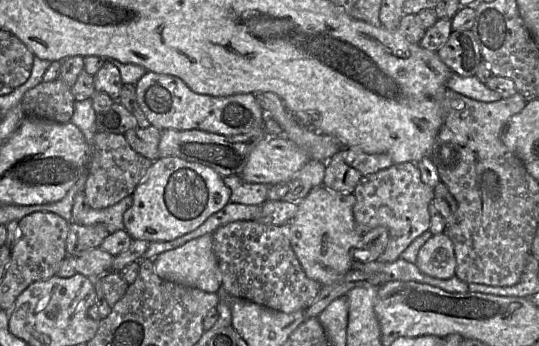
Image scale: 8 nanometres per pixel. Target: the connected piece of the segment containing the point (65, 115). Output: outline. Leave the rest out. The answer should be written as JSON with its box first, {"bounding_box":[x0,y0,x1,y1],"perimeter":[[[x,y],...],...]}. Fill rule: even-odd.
{"bounding_box":[22,78,74,123],"perimeter":[[[60,78],[42,81],[29,89],[22,98],[24,114],[29,117],[68,123],[74,113],[72,88]]]}

